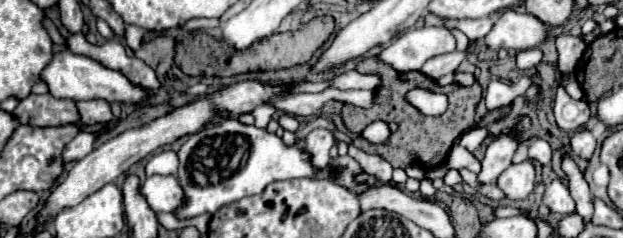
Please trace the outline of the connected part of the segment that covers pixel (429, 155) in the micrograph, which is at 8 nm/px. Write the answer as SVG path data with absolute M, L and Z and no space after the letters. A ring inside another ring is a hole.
M368 56L366 58L366 66L358 66L358 72L378 72L382 74L382 84L376 90L376 100L374 106L370 110L364 108L356 108L346 104L342 108L342 120L346 124L346 128L350 132L362 132L370 122L374 120L386 120L386 122L396 122L398 130L396 136L392 134L390 140L386 144L370 144L370 142L356 142L358 148L362 148L368 154L378 154L384 160L390 158L390 164L394 168L406 168L406 164L410 162L410 158L416 160L416 164L430 168L436 166L440 162L446 160L452 144L468 130L474 126L474 112L476 112L476 104L480 100L478 92L472 94L472 90L466 94L464 88L460 88L458 84L450 84L450 86L438 86L434 80L430 80L428 76L424 76L422 72L394 72L394 68L390 68L386 62L382 62L376 56ZM414 88L424 88L424 90L434 90L438 94L446 94L448 96L448 110L440 116L424 116L420 110L416 110L408 100L406 94Z

